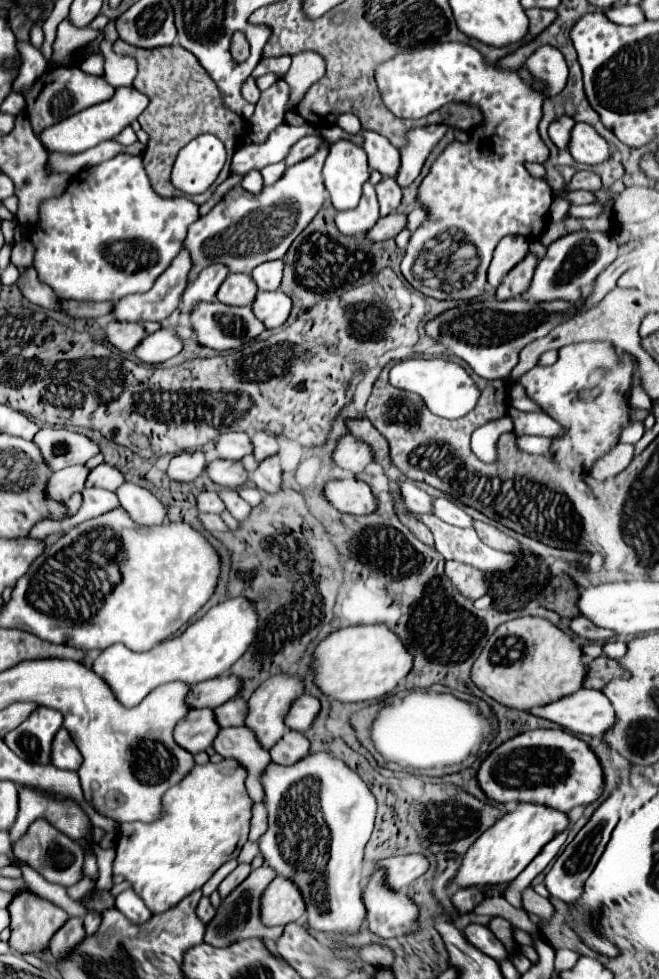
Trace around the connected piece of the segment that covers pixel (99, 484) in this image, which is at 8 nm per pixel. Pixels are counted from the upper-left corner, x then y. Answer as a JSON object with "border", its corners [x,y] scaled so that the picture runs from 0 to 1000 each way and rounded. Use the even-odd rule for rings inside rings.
{"border":[[[152,474],[149,478],[143,478],[134,486],[134,496],[146,496],[146,498],[161,498],[167,503],[179,501],[179,496],[185,496],[191,490],[188,490],[188,484],[173,478],[173,476],[164,476],[164,474]],[[140,488],[140,492],[137,492]]]}

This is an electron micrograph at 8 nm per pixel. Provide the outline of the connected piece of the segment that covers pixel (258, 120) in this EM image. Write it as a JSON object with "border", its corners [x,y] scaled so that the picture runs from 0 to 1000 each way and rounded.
{"border":[[[422,82],[416,88],[410,88],[404,94],[398,94],[388,114],[379,121],[382,127],[382,145],[404,143],[404,139],[431,125],[434,112],[437,112],[437,102],[440,102],[440,88],[431,82]]]}

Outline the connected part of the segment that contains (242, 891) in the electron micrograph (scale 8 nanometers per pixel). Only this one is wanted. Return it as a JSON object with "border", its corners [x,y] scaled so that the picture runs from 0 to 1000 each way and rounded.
{"border":[[[407,883],[382,889],[379,895],[337,919],[334,927],[328,930],[328,936],[313,946],[310,962],[325,966],[325,968],[343,968],[343,966],[349,966],[349,964],[355,964],[361,960],[370,960],[370,958],[419,960],[425,956],[428,948],[422,948],[422,946],[404,948],[404,944],[398,944],[398,938],[395,938],[395,917],[398,917],[398,911],[401,911],[401,907],[410,905],[410,899],[416,899],[419,895],[422,893]]]}

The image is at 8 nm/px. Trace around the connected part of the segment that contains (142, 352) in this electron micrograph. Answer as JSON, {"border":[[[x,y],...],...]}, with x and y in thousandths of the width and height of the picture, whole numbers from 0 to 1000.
{"border":[[[246,335],[234,341],[225,341],[222,347],[215,347],[209,351],[203,362],[219,372],[246,372],[246,370],[264,366],[276,355],[279,355],[279,351],[270,345],[270,341],[258,335]]]}

